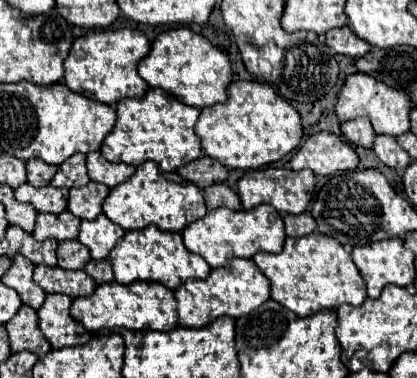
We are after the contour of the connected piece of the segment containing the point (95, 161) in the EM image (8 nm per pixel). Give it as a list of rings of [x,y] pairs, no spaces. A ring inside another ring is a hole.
[[[99,151],[87,155],[87,169],[89,169],[91,181],[103,183],[107,187],[115,187],[115,185],[127,181],[135,173],[133,165],[105,161],[105,157],[101,157]]]

